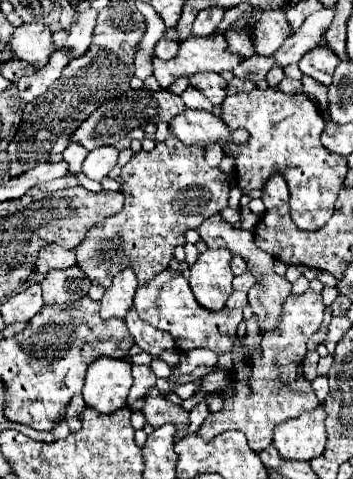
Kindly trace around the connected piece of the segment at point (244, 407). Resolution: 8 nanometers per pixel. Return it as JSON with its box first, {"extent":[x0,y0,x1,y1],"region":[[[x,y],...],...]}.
{"extent":[198,289,326,453],"region":[[[308,289],[302,295],[290,295],[282,303],[282,323],[278,323],[274,333],[260,331],[260,345],[256,349],[246,345],[246,337],[236,335],[234,349],[230,351],[234,365],[228,371],[234,391],[230,397],[224,397],[224,407],[218,413],[208,415],[200,425],[198,435],[202,439],[210,441],[226,429],[238,429],[246,435],[250,449],[258,453],[272,443],[272,433],[278,423],[290,417],[298,417],[298,413],[318,405],[312,381],[304,377],[302,361],[310,335],[322,325],[324,309],[326,305],[322,303],[322,295]]]}

